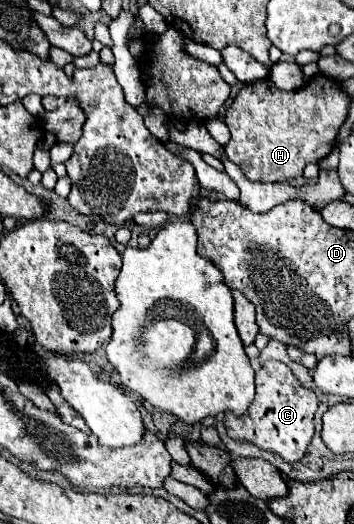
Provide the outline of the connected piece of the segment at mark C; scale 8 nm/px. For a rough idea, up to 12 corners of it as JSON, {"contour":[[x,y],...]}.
{"contour":[[283,362],[255,368],[255,400],[225,412],[233,440],[305,456],[317,396]]}

